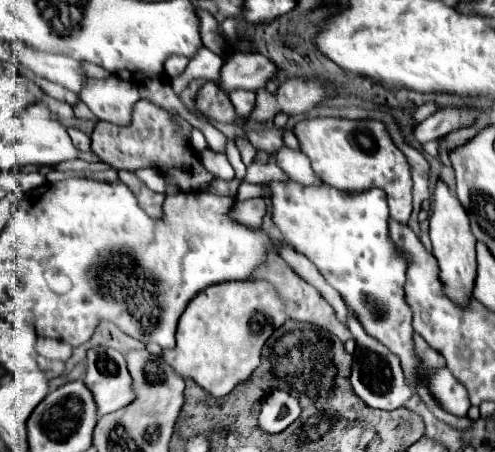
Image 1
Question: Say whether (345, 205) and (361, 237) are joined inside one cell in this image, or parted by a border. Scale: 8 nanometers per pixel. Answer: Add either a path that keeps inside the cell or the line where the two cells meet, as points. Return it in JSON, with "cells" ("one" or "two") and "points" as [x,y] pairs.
{"cells":"one","points":[[366,236]]}

